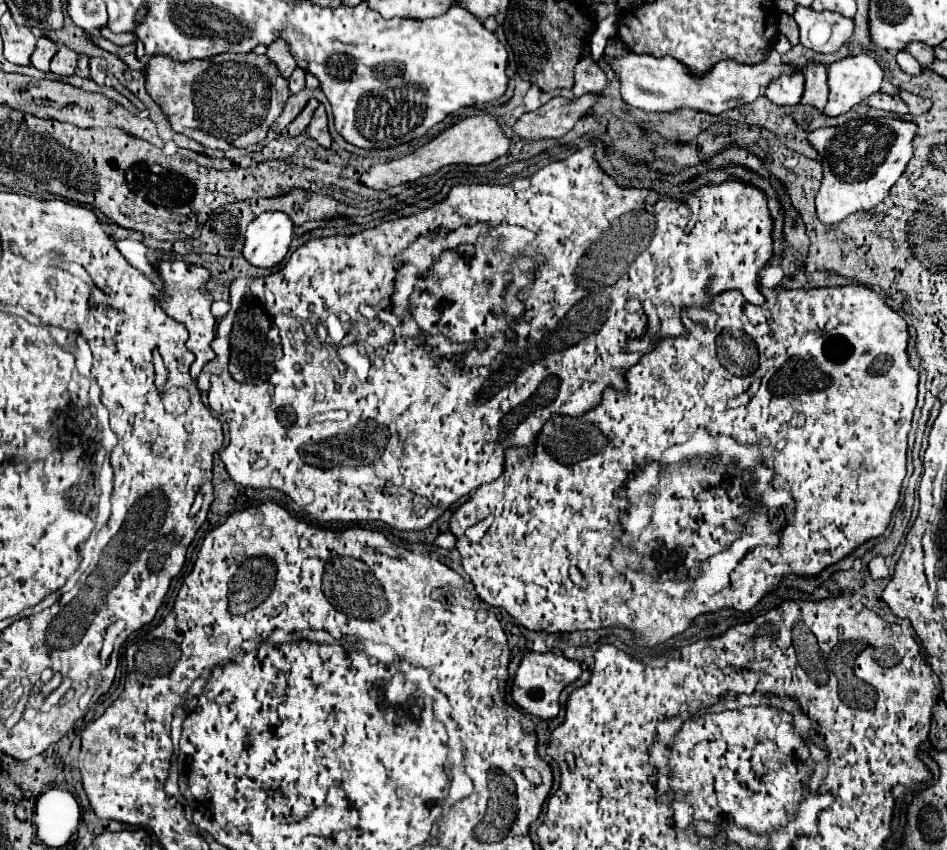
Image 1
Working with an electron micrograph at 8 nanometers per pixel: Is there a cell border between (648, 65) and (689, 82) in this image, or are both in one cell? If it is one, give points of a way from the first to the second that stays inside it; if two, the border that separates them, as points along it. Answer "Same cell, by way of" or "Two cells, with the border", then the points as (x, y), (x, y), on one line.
Same cell, by way of (666, 79)

